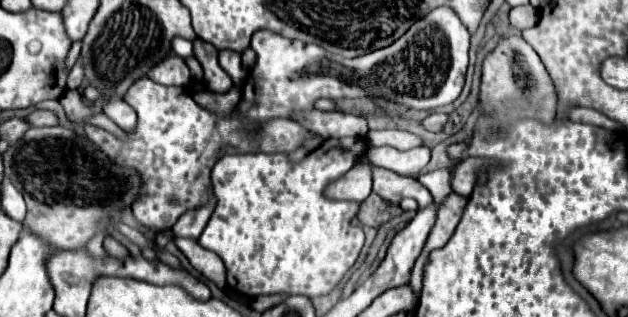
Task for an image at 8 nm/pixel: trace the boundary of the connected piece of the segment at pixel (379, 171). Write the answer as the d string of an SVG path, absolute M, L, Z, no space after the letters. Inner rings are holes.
M364 154L362 158L356 160L356 164L366 164L370 166L372 170L372 180L374 180L374 192L380 194L386 202L400 202L402 198L410 196L418 202L420 208L428 208L432 204L432 194L428 192L426 186L422 186L416 178L406 178L406 176L400 176L392 170L386 170L386 168L380 168L380 166L374 166L368 156Z

